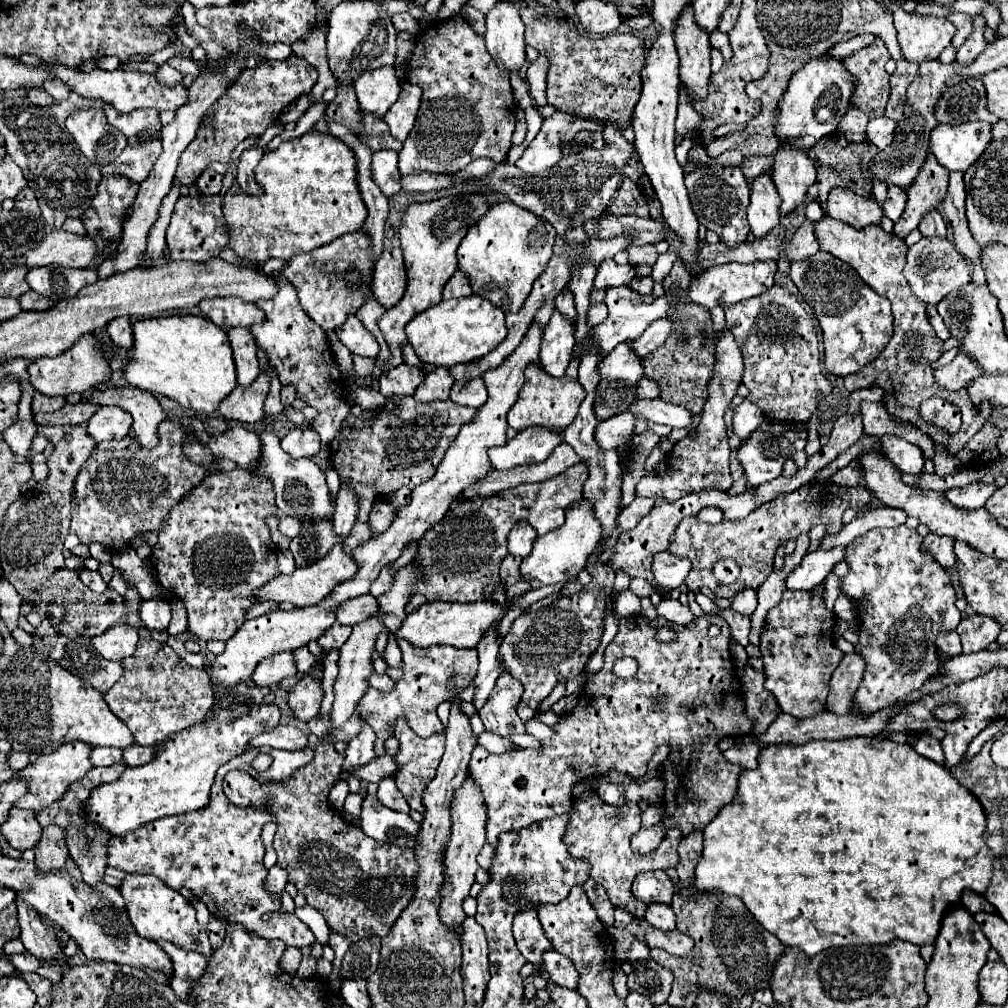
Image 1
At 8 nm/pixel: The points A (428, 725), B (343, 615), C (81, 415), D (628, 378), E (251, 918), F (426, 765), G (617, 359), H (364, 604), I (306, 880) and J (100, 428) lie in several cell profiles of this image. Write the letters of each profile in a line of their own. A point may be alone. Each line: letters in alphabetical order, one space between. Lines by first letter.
A
B H
C
D G
E
F
I
J

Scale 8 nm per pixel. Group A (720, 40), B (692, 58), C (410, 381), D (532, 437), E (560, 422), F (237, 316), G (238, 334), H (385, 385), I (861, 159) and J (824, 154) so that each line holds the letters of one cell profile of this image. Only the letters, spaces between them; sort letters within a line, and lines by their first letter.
A
B
C H
D
E
F
G
I J

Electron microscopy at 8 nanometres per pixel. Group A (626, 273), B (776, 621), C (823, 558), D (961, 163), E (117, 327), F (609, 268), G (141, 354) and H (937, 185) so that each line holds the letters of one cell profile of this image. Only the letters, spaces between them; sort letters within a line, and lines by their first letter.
A F
B
C
D
E
G
H

